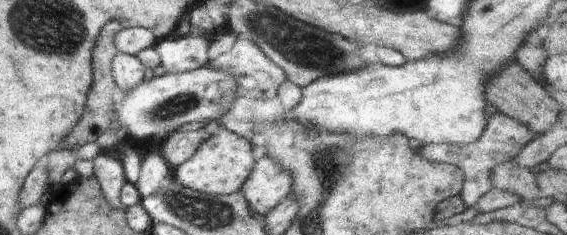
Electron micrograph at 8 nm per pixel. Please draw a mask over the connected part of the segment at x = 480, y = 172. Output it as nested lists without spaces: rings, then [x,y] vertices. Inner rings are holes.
[[[494,113],[487,116],[486,127],[483,134],[472,143],[464,145],[447,144],[424,144],[419,148],[419,156],[431,162],[447,162],[460,168],[464,176],[464,188],[460,192],[465,206],[476,206],[477,201],[485,194],[491,186],[492,168],[498,164],[511,162],[524,149],[531,140],[534,133],[530,128],[517,119],[508,117],[503,113]]]

